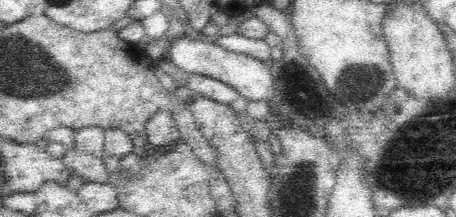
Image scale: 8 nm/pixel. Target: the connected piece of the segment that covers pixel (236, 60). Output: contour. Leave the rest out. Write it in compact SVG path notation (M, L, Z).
M178 34L176 36L169 35L164 43L166 45L165 58L173 62L177 70L182 73L197 73L223 81L226 85L233 87L239 96L245 97L247 102L270 102L275 95L275 82L273 82L271 71L261 60L229 50L225 46L217 44L214 38L202 41Z

